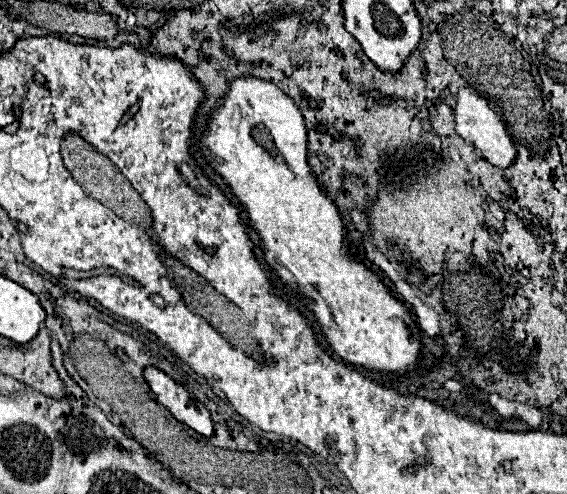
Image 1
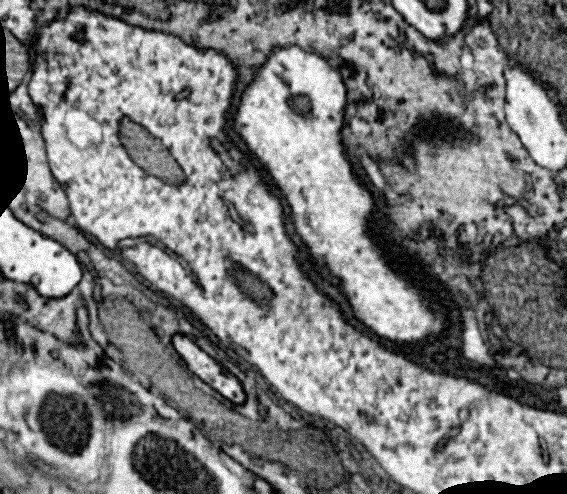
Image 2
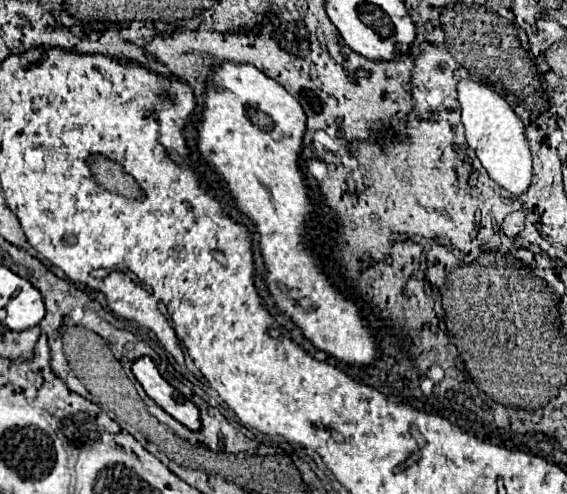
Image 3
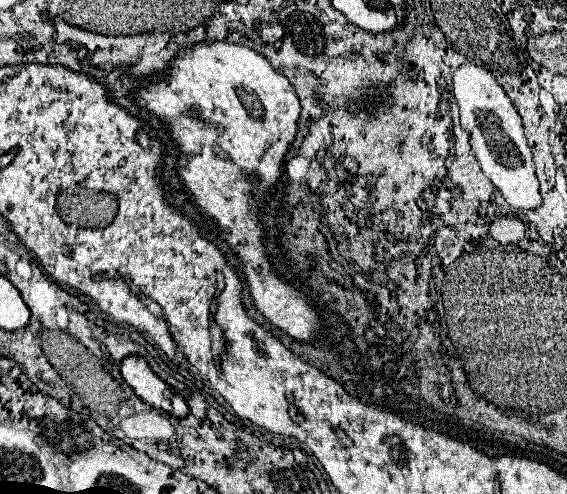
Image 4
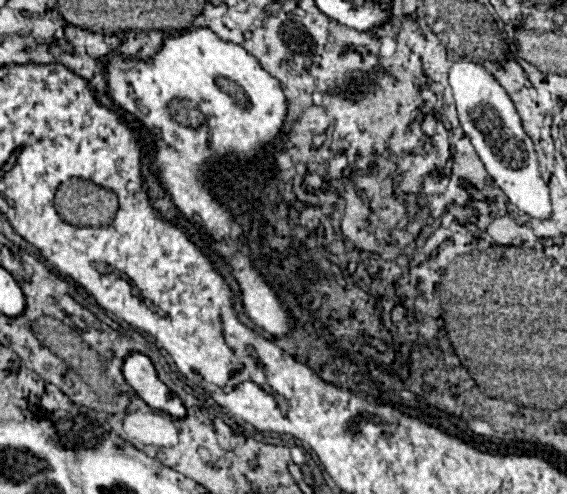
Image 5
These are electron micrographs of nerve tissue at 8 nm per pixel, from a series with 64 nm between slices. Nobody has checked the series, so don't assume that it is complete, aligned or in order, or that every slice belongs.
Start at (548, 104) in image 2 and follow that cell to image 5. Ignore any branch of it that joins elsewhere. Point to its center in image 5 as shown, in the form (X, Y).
(486, 112)

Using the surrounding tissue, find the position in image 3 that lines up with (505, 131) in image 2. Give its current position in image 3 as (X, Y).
(463, 148)

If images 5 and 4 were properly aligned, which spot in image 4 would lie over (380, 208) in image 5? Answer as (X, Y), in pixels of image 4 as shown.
(379, 216)

